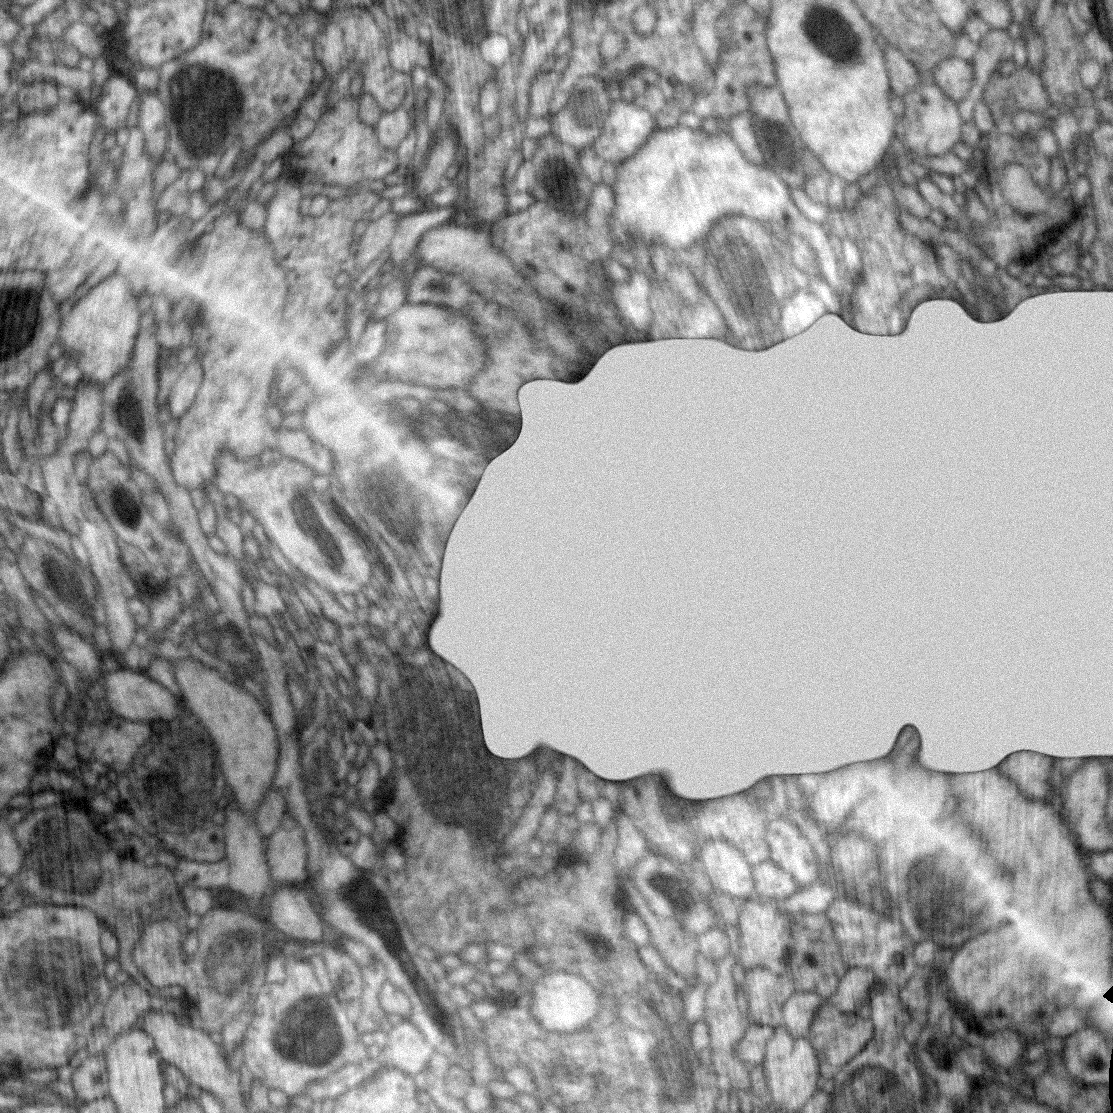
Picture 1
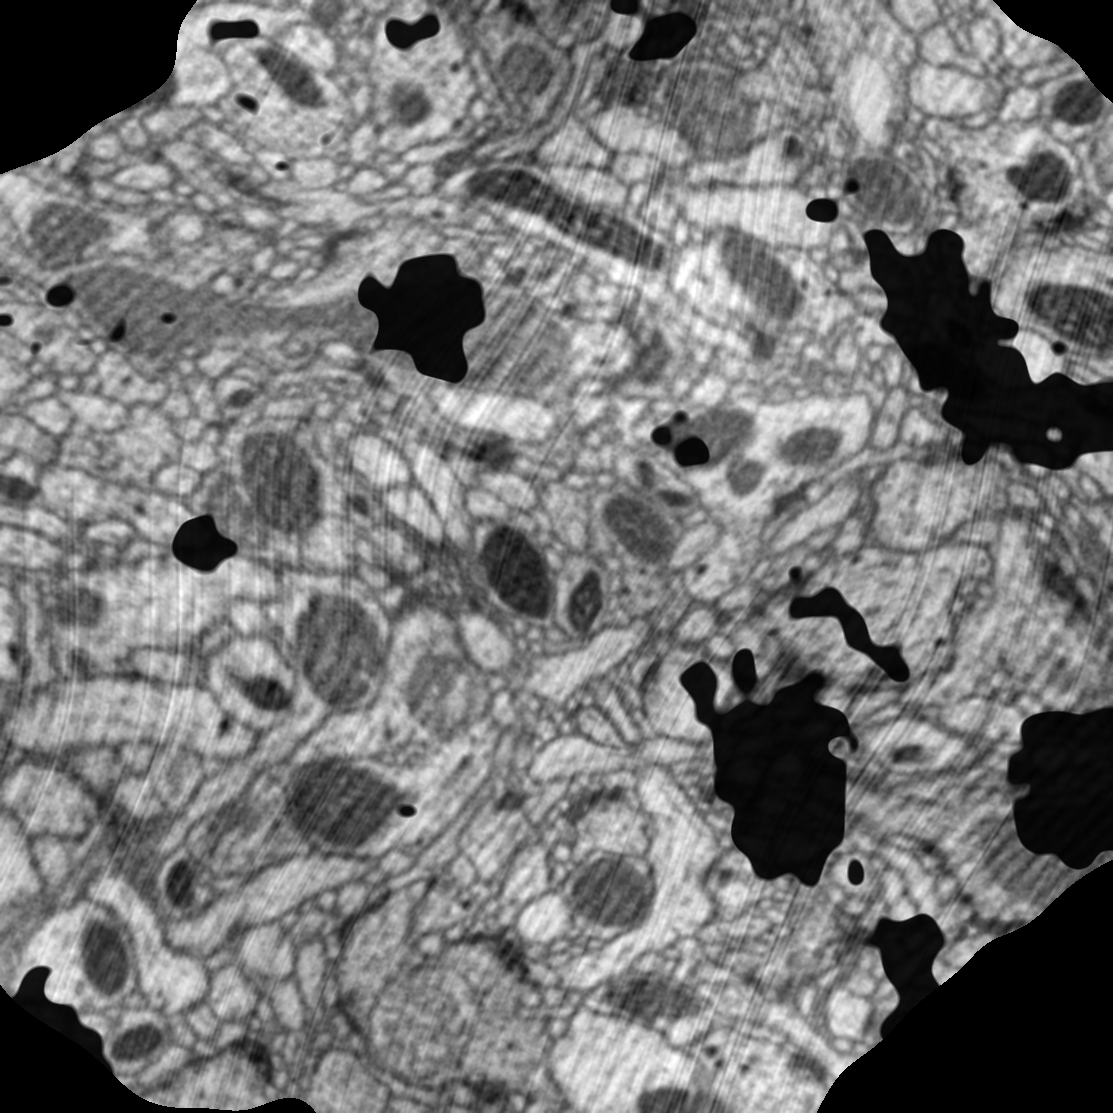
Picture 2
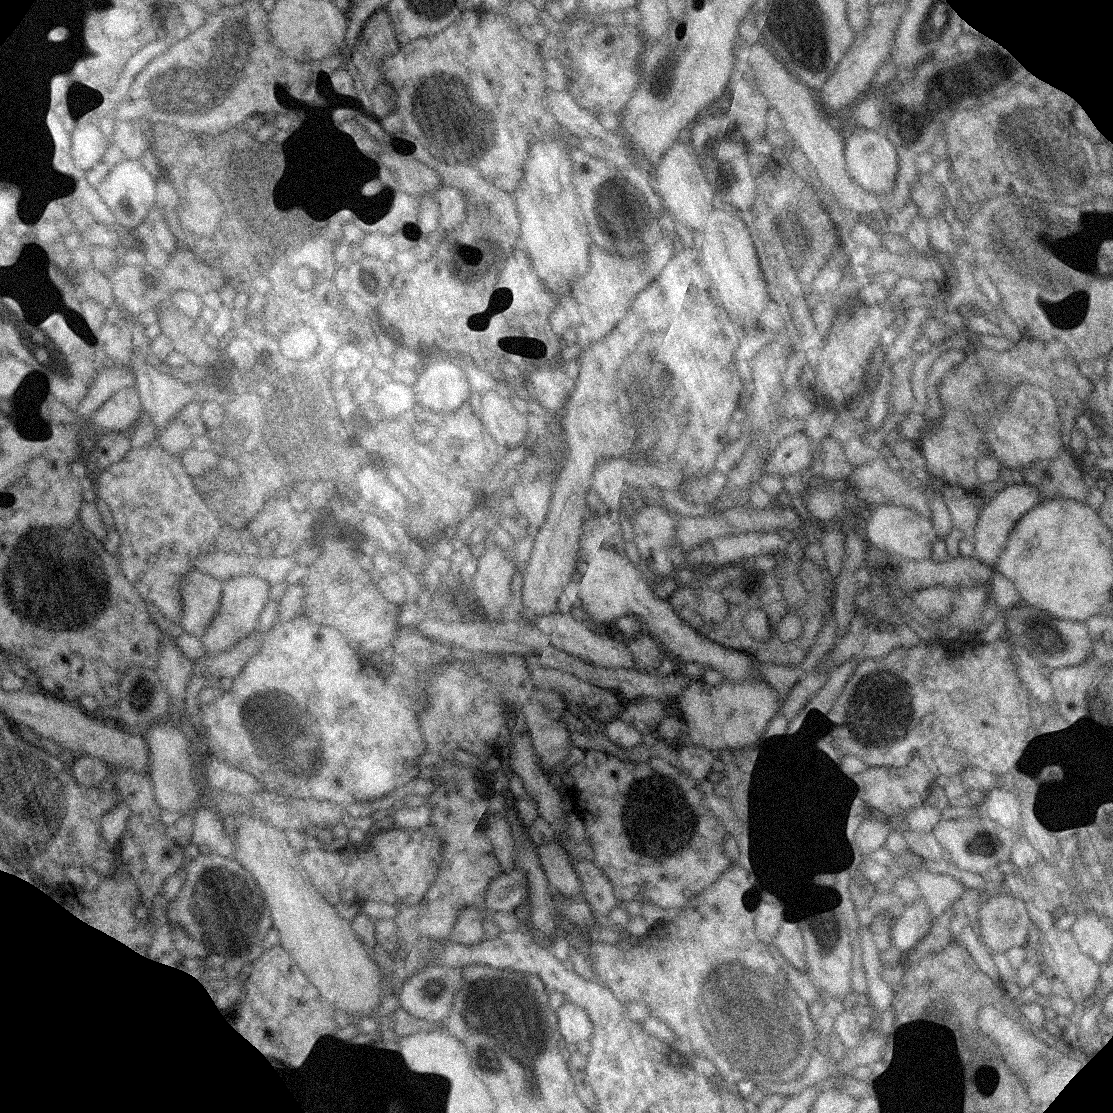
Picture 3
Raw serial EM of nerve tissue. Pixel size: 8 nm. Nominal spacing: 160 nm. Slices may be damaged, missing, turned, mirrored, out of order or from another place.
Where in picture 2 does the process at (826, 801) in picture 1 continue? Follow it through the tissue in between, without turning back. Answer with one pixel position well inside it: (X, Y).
(245, 618)

